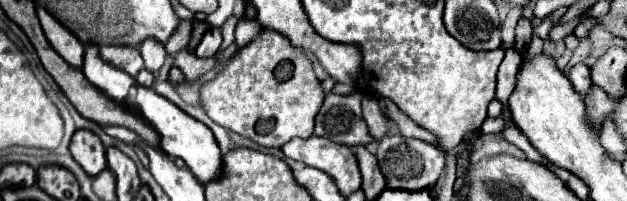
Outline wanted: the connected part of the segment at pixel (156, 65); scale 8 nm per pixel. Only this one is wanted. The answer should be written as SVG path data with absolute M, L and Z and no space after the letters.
M146 38L140 46L140 52L144 58L144 68L150 70L152 74L158 74L160 66L164 64L164 56L166 56L164 44L158 42L156 38Z

